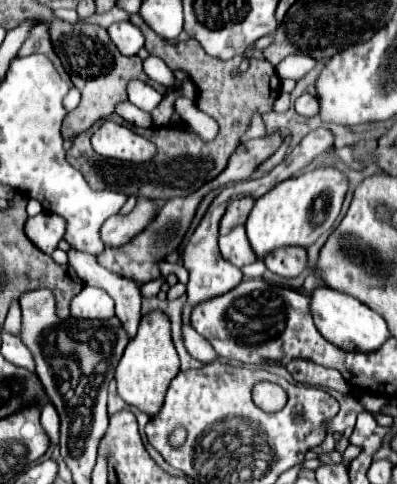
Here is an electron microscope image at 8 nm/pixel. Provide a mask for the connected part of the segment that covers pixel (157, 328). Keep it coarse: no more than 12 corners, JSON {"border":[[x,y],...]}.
{"border":[[143,316],[115,372],[149,418],[179,372],[169,318]]}

